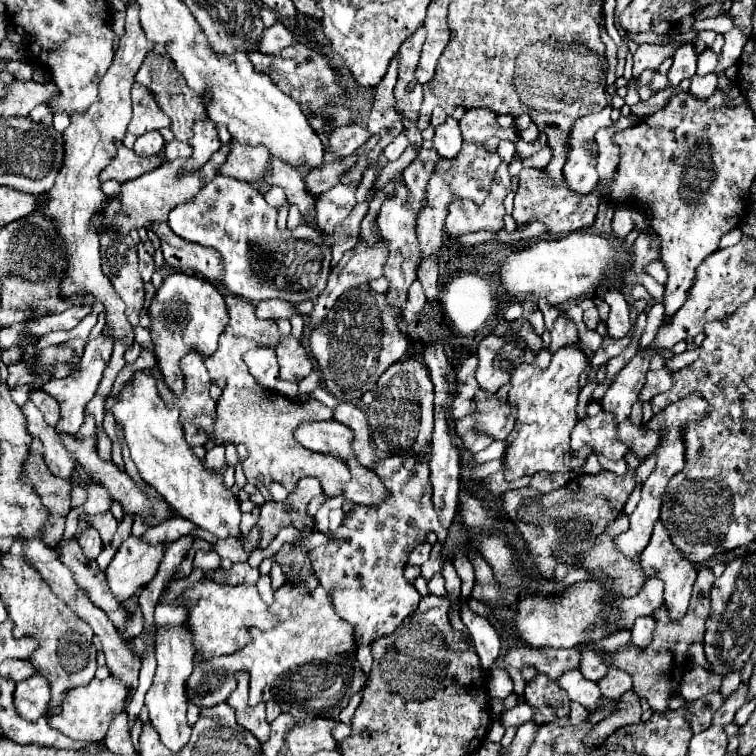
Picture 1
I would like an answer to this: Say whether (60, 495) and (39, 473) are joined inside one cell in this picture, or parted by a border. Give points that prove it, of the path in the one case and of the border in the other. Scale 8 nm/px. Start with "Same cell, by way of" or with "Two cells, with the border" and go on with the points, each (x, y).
Same cell, by way of (52, 483)

